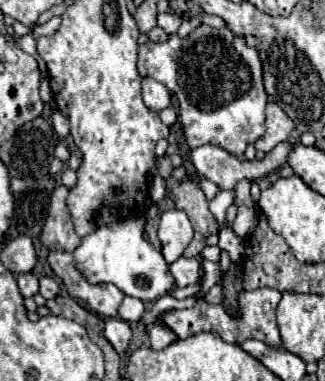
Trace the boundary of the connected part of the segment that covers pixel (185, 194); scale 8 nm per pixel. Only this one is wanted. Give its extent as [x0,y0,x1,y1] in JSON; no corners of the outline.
[170,180,218,258]

